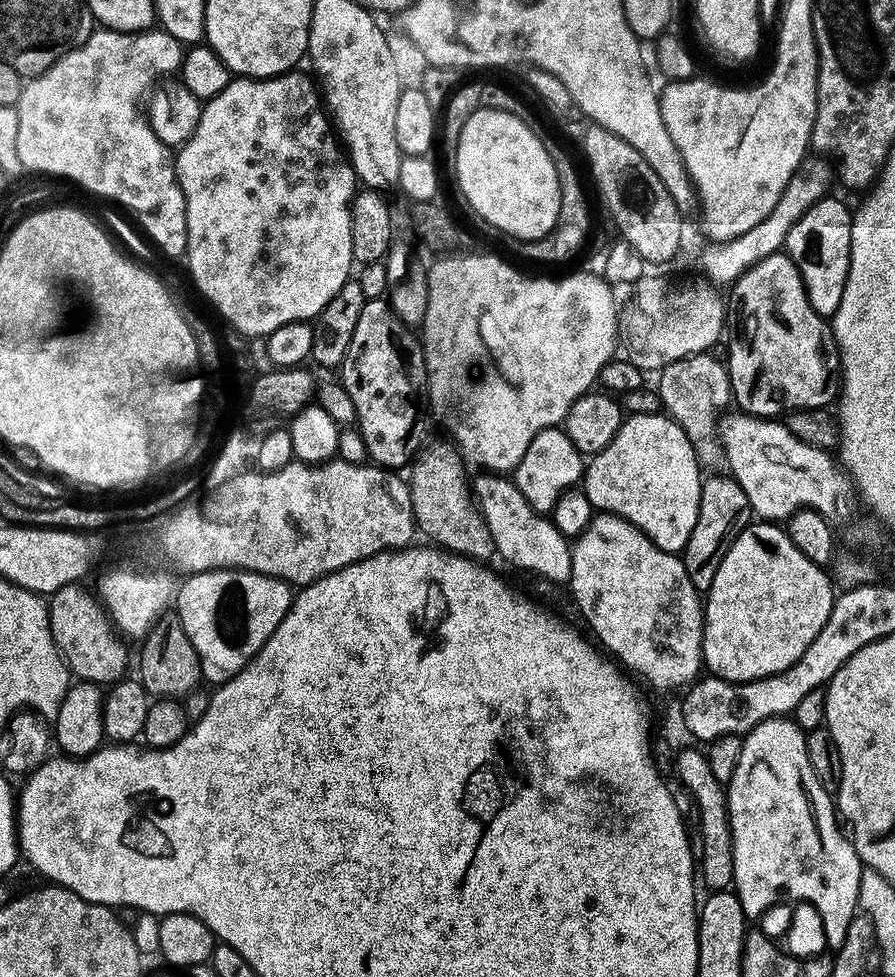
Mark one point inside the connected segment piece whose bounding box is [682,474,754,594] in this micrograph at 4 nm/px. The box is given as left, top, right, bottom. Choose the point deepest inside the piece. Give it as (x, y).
(724, 511)

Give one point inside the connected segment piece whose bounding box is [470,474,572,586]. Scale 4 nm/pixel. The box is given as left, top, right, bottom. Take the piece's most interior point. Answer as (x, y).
(527, 539)

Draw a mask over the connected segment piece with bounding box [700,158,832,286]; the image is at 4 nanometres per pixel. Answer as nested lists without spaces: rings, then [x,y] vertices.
[[[824,158],[812,159],[805,159],[800,169],[790,178],[786,190],[782,190],[782,198],[778,198],[778,206],[774,206],[774,210],[770,210],[770,214],[766,218],[762,218],[762,222],[758,222],[758,226],[754,226],[754,230],[746,230],[746,234],[733,240],[712,242],[707,245],[709,248],[701,254],[700,264],[704,267],[703,275],[712,284],[731,286],[747,268],[754,266],[762,258],[781,251],[790,234],[790,226],[794,226],[794,222],[798,222],[798,218],[802,218],[802,214],[810,206],[814,206],[814,202],[823,200],[825,196],[829,195],[828,186],[830,182],[832,183],[831,165]]]

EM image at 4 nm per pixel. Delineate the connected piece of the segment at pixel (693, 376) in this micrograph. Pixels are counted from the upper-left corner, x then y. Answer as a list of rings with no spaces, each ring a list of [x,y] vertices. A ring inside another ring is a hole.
[[[702,352],[678,358],[658,372],[660,377],[658,391],[663,411],[692,439],[696,461],[704,470],[716,470],[719,469],[716,468],[719,464],[721,466],[725,463],[724,448],[718,435],[718,421],[725,409],[733,403],[732,387],[725,361],[715,360],[712,356],[714,355]]]

